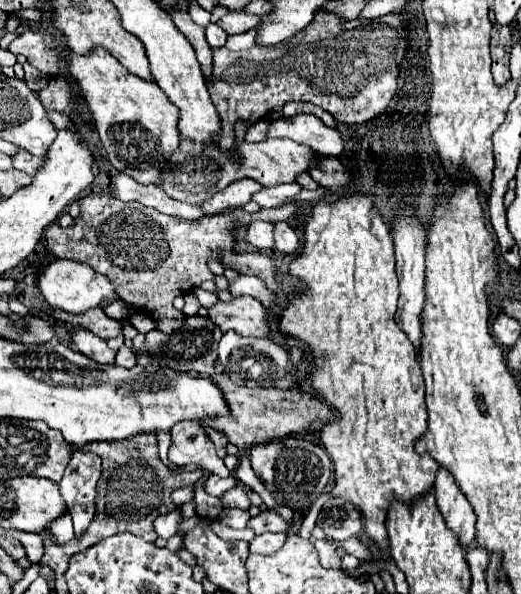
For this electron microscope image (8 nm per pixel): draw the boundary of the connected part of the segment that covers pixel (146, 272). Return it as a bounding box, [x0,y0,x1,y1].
[45,192,301,334]

